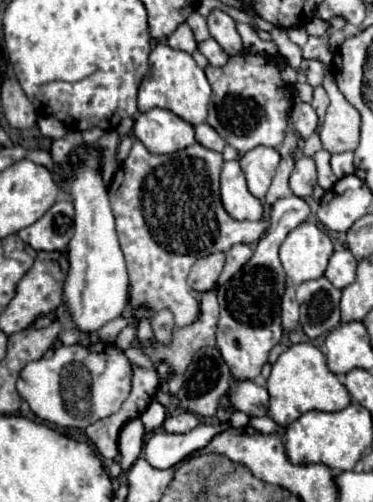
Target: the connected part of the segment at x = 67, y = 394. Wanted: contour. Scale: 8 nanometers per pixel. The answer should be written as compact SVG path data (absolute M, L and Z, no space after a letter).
M98 341L88 347L58 345L52 357L42 357L22 369L16 389L40 419L60 427L86 429L90 423L110 417L122 407L130 393L130 381L132 365L124 351L108 341Z

